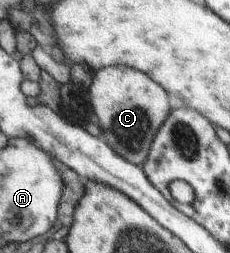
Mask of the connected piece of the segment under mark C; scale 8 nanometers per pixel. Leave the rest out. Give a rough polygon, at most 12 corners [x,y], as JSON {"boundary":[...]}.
{"boundary":[[120,65],[94,73],[106,142],[143,168],[169,114],[166,90]]}

